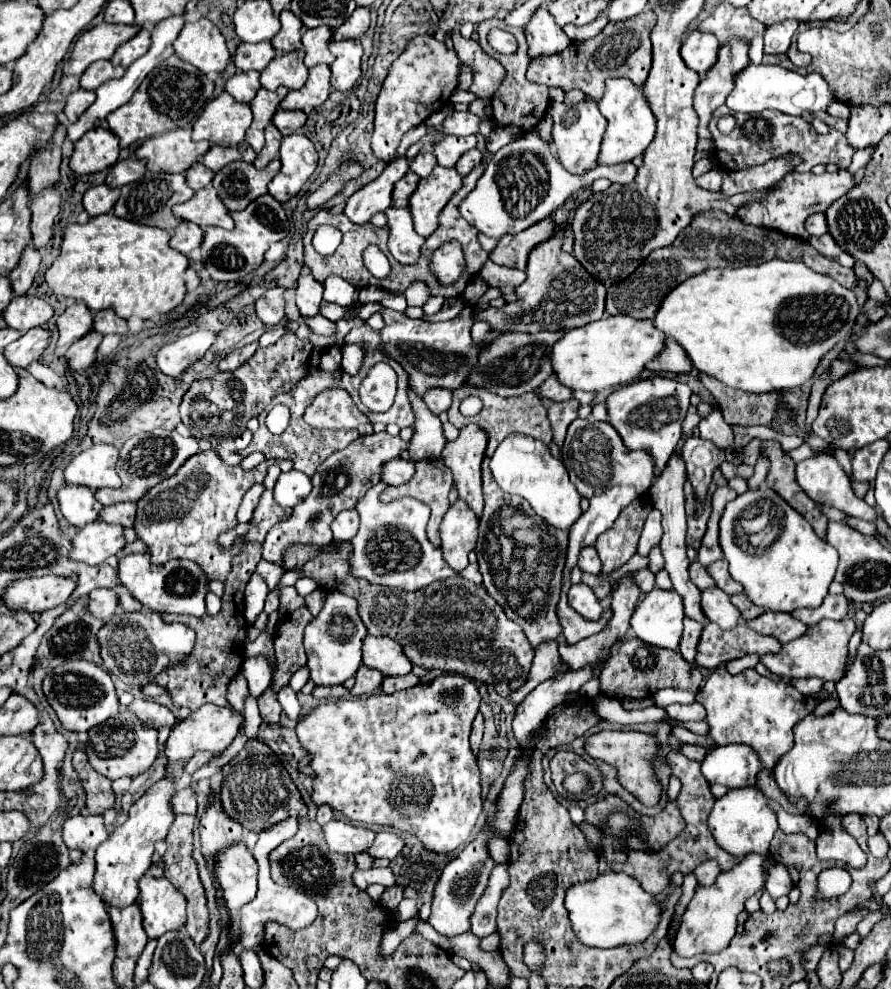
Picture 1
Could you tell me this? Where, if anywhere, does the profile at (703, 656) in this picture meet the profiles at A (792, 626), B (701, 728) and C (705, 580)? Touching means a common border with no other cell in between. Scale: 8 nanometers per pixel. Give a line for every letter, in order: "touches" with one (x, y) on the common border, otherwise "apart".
A: touches (763, 633)
B: apart
C: apart

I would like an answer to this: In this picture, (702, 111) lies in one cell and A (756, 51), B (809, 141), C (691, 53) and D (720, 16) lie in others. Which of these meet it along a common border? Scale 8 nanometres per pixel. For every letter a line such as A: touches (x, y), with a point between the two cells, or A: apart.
A: touches (748, 52)
B: touches (708, 128)
C: touches (714, 64)
D: touches (735, 38)

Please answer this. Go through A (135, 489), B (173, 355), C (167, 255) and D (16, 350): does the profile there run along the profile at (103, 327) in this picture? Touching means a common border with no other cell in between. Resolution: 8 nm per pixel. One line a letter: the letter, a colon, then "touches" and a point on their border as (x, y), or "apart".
A: apart
B: apart
C: touches (114, 313)
D: apart

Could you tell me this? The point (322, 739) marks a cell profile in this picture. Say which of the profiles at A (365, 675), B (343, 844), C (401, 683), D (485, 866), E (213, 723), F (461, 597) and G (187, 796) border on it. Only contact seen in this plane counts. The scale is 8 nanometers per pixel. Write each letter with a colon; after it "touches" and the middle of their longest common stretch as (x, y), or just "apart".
A: touches (366, 696)
B: touches (358, 823)
C: touches (400, 690)
D: touches (464, 844)
E: apart
F: touches (460, 674)
G: apart

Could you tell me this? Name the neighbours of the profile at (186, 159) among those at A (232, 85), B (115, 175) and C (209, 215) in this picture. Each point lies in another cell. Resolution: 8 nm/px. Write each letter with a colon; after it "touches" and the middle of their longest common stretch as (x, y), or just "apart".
A: apart
B: touches (142, 160)
C: apart

